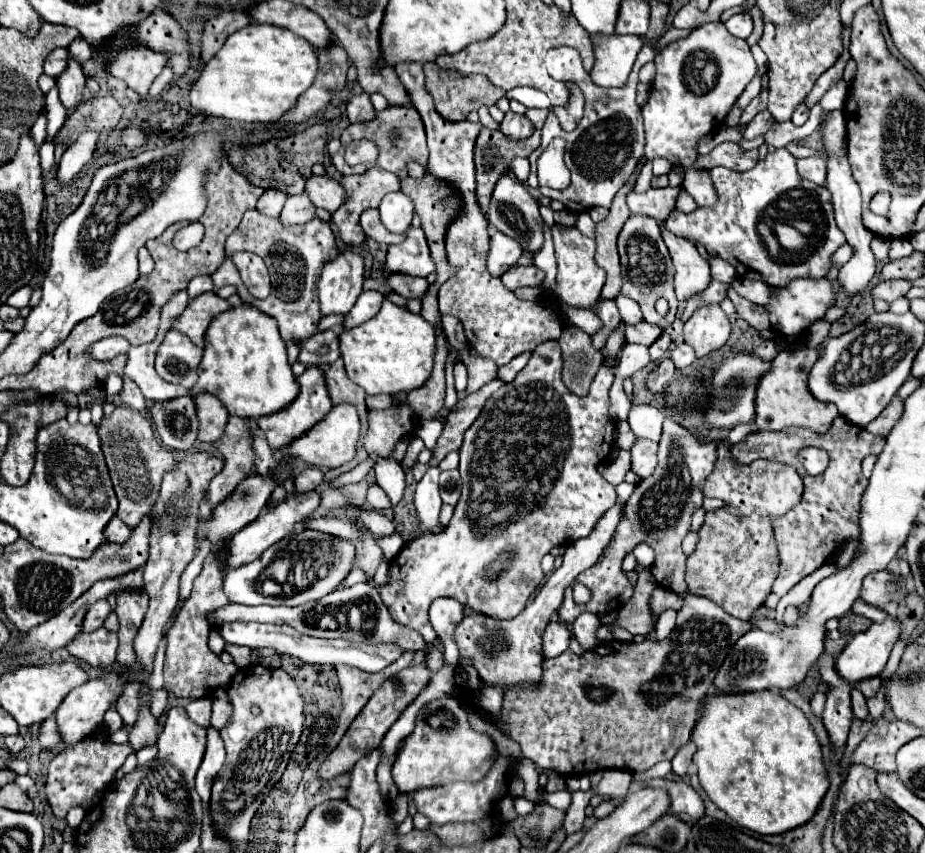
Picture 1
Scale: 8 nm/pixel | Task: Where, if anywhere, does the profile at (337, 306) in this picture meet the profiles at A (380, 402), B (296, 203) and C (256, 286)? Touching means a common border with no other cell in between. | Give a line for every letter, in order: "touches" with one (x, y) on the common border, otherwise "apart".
A: apart
B: apart
C: apart

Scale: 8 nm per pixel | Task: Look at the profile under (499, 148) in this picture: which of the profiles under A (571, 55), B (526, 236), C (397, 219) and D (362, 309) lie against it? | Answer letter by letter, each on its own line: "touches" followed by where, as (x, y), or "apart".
A: touches (539, 143)
B: touches (491, 194)
C: apart
D: apart

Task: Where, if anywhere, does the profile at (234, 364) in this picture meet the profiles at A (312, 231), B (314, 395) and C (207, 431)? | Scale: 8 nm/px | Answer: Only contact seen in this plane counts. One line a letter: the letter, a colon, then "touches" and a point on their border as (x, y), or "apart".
A: touches (269, 316)
B: touches (286, 406)
C: touches (217, 398)

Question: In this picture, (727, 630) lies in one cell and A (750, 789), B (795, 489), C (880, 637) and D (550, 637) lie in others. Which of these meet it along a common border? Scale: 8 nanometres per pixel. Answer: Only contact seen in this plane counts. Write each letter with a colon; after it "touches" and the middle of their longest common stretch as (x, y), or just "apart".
A: touches (698, 713)
B: touches (719, 606)
C: apart
D: touches (556, 656)

